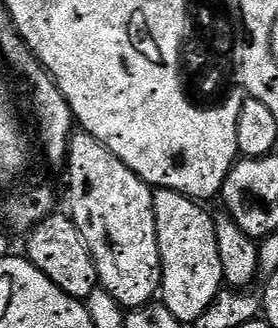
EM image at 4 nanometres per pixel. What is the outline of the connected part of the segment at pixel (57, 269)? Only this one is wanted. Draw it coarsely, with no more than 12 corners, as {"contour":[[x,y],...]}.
{"contour":[[70,213],[26,235],[27,261],[86,300],[97,264]]}

